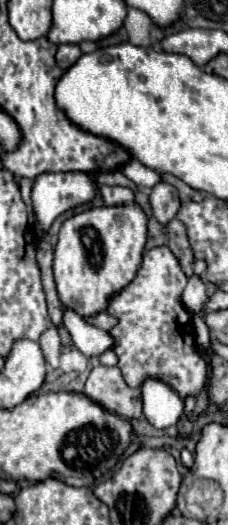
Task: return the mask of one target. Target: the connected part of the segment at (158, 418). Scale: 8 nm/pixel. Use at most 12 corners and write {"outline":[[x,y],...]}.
{"outline":[[164,382],[142,386],[144,416],[156,428],[174,426],[182,398]]}

